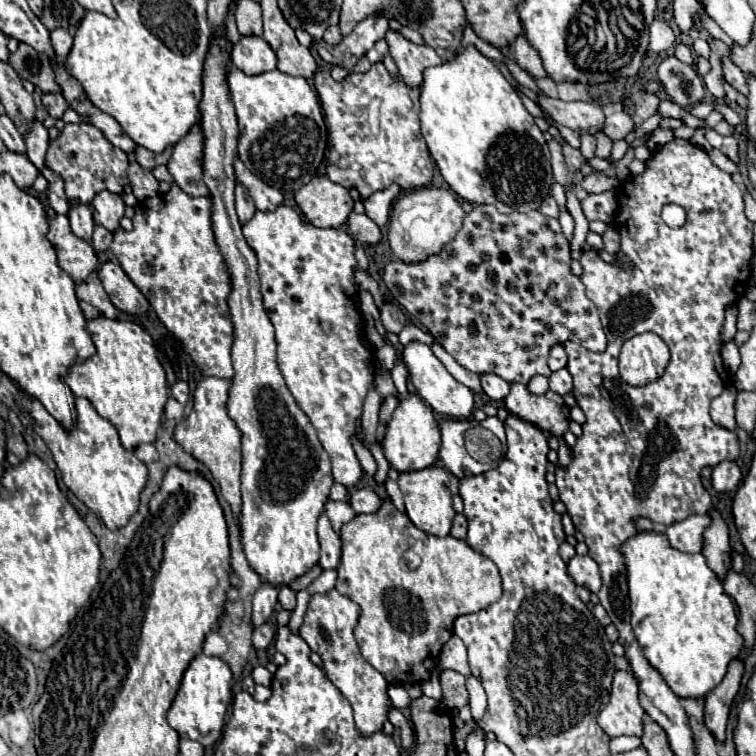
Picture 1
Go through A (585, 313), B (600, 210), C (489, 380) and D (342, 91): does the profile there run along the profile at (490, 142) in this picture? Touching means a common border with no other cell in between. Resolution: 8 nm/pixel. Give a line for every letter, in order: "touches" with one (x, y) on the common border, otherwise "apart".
A: touches (502, 212)
B: apart
C: apart
D: touches (422, 134)

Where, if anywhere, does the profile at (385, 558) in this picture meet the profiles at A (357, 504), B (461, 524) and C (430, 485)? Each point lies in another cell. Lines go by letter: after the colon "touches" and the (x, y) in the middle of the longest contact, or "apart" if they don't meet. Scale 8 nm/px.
A: touches (370, 512)
B: touches (456, 538)
C: touches (422, 530)

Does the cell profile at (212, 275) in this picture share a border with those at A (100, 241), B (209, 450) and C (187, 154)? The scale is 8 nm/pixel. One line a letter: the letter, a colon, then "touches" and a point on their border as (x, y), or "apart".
A: touches (111, 241)
B: touches (218, 376)
C: touches (189, 194)

